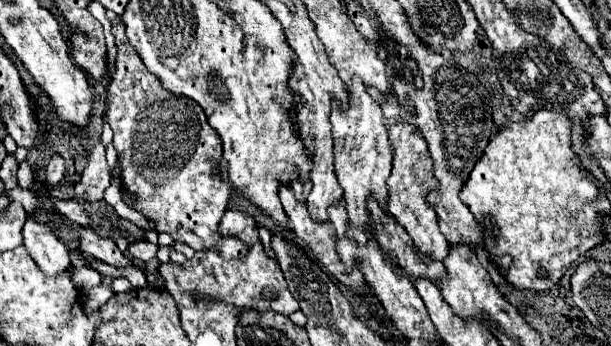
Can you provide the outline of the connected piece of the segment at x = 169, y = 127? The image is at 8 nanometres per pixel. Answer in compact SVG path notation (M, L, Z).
M120 18L112 22L112 34L118 56L116 74L112 76L108 86L106 120L114 132L112 144L118 152L118 162L122 168L122 200L130 208L138 210L156 232L166 232L176 242L182 242L192 250L208 250L212 246L220 246L220 252L226 258L236 258L236 254L244 254L244 246L240 246L236 238L224 238L224 242L216 238L216 226L226 212L228 196L232 192L228 182L224 182L220 174L216 174L216 162L220 162L220 136L216 134L216 130L212 130L212 126L208 126L206 114L196 102L184 96L168 94L160 86L160 78L156 78L144 66L144 62L140 62L140 56L128 46L128 38L124 38L124 24Z

